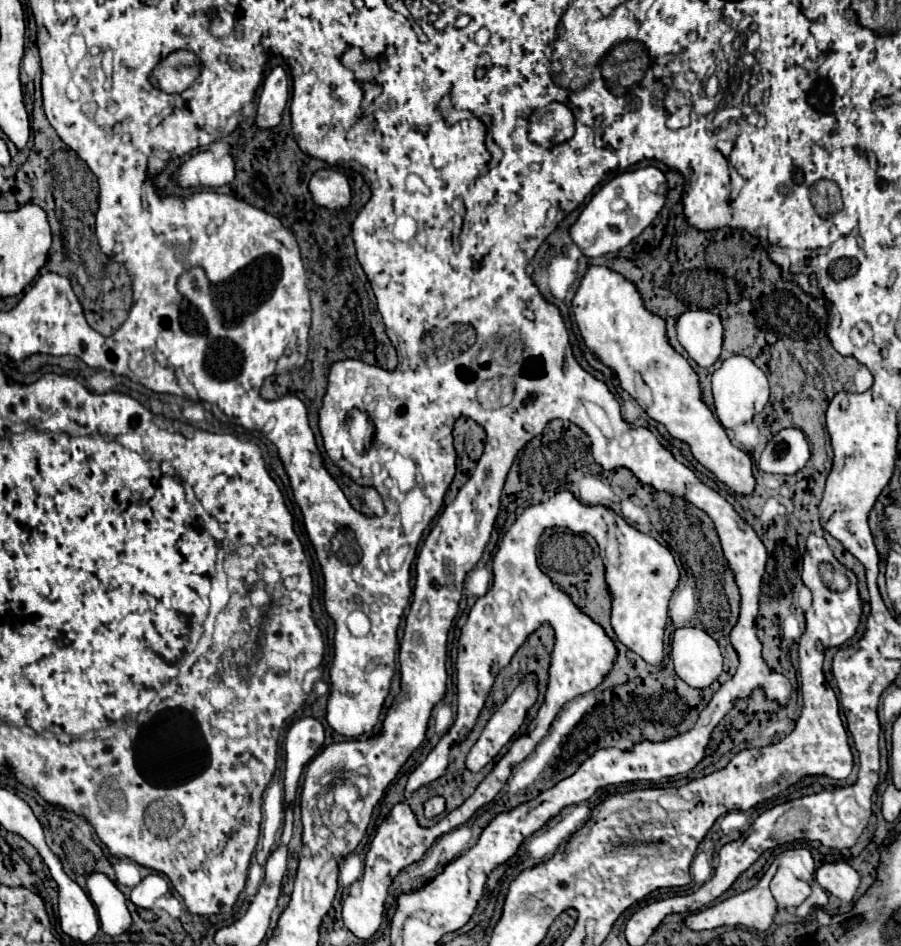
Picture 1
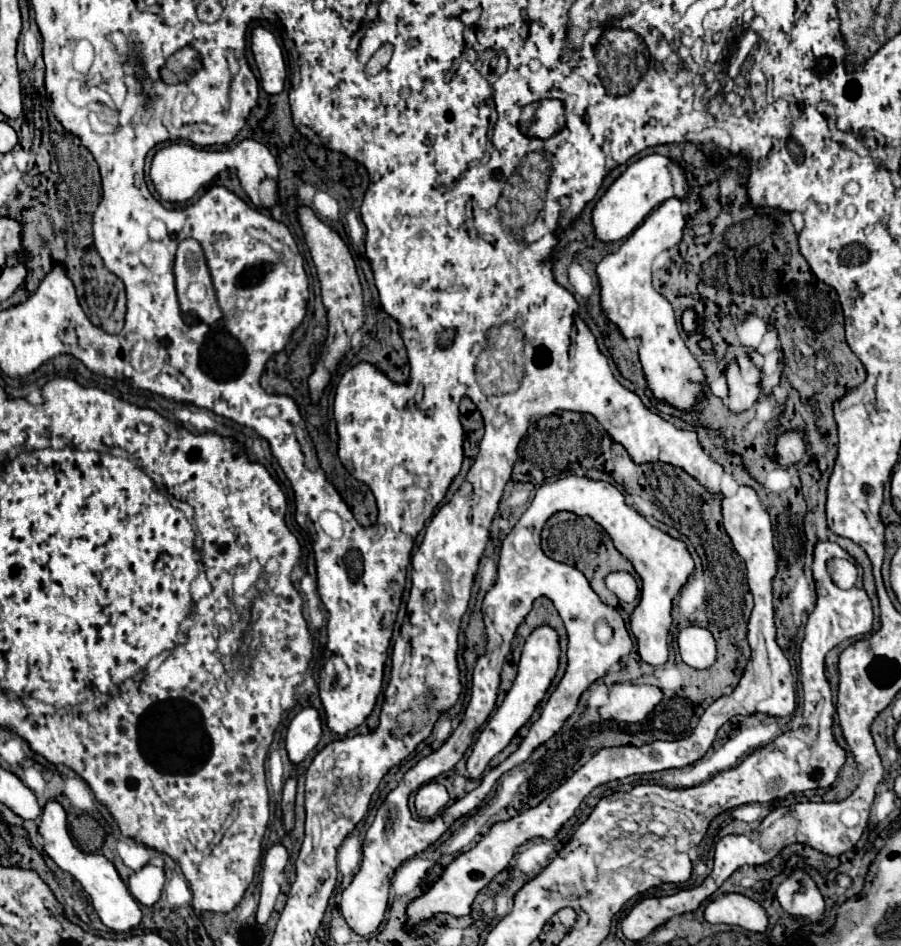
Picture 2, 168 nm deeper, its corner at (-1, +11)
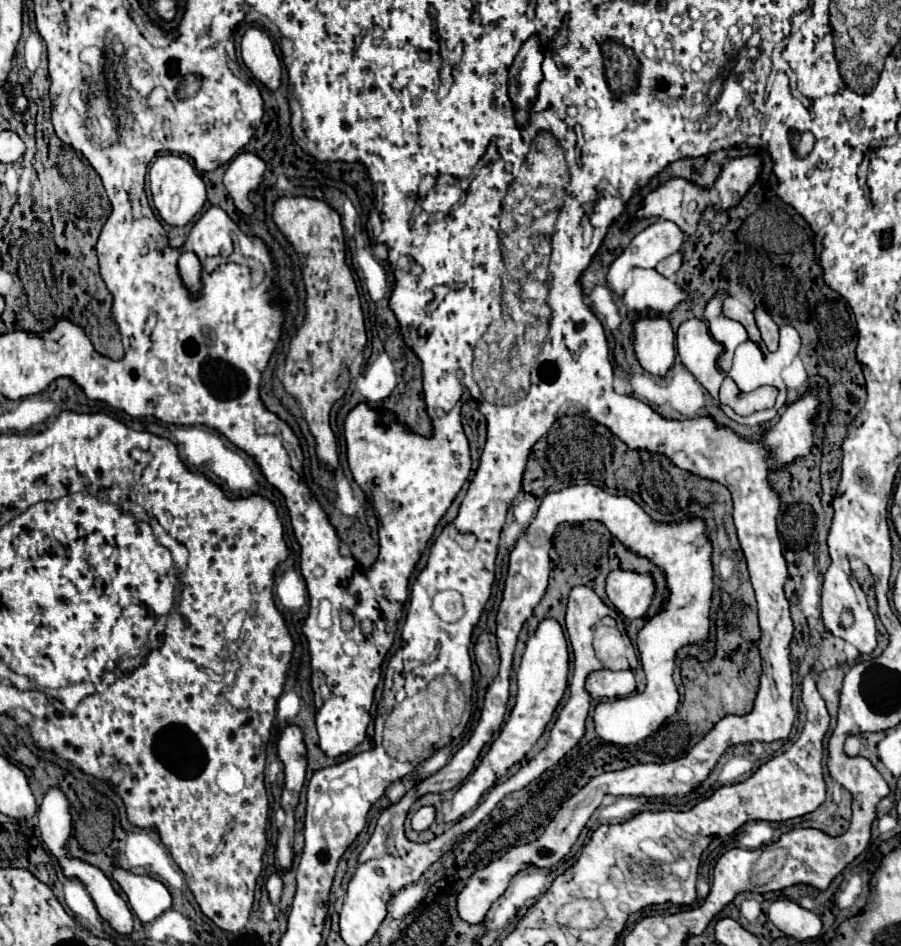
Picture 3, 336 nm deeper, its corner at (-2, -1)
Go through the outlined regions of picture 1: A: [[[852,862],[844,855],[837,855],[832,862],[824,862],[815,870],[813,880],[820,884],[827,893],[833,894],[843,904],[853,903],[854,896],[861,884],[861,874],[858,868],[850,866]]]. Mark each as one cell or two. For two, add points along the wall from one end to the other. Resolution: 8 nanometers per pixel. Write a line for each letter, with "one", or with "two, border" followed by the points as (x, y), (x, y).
A: one

